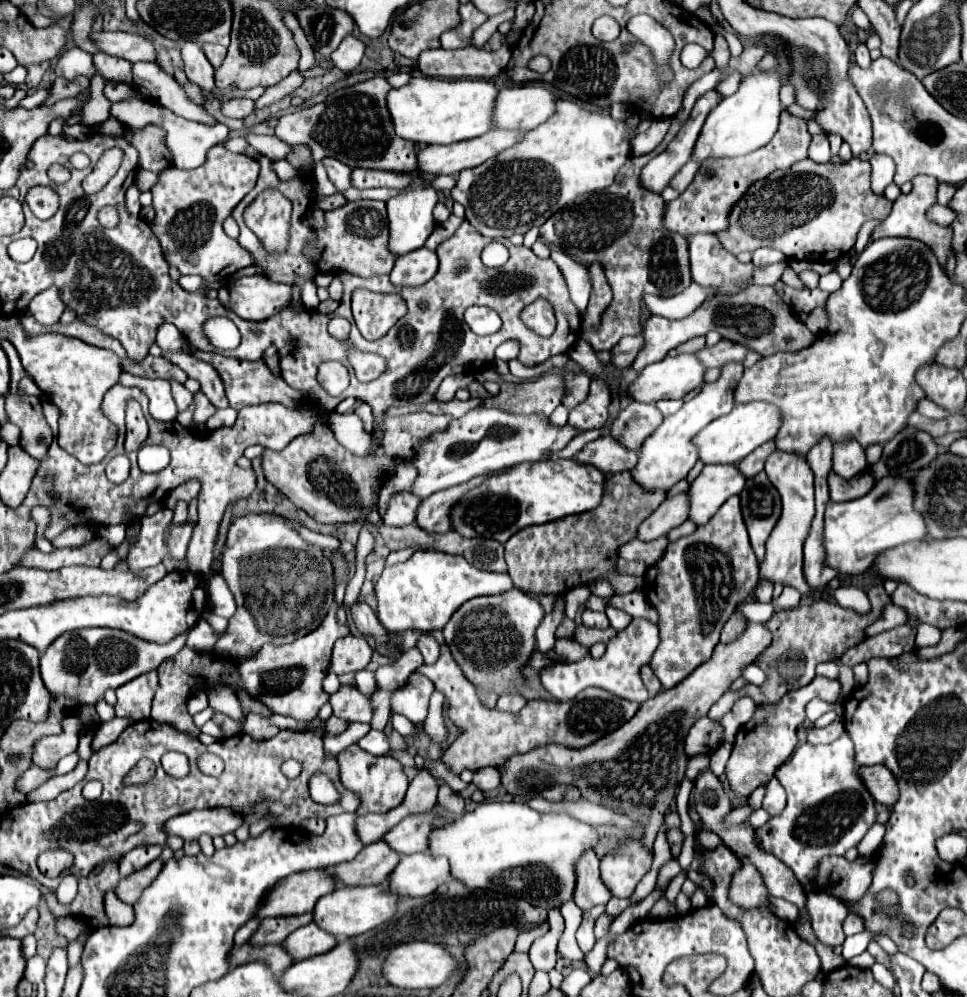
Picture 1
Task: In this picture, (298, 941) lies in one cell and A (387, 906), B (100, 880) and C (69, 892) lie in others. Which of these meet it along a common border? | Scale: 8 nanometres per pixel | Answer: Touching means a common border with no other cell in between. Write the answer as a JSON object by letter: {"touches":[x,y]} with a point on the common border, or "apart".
{"A":{"touches":[325,930]},"B":"apart","C":"apart"}

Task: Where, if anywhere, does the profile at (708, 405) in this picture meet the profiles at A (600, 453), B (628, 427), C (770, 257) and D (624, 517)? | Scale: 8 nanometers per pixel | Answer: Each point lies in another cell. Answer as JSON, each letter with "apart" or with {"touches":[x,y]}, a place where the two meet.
{"A":{"touches":[636,462]},"B":{"touches":[650,434]},"C":"apart","D":{"touches":[642,486]}}

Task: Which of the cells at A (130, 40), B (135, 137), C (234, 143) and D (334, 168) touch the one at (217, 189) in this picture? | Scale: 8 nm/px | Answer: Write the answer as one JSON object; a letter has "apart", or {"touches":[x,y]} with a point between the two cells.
{"A":"apart","B":{"touches":[164,168]},"C":{"touches":[231,150]},"D":"apart"}

